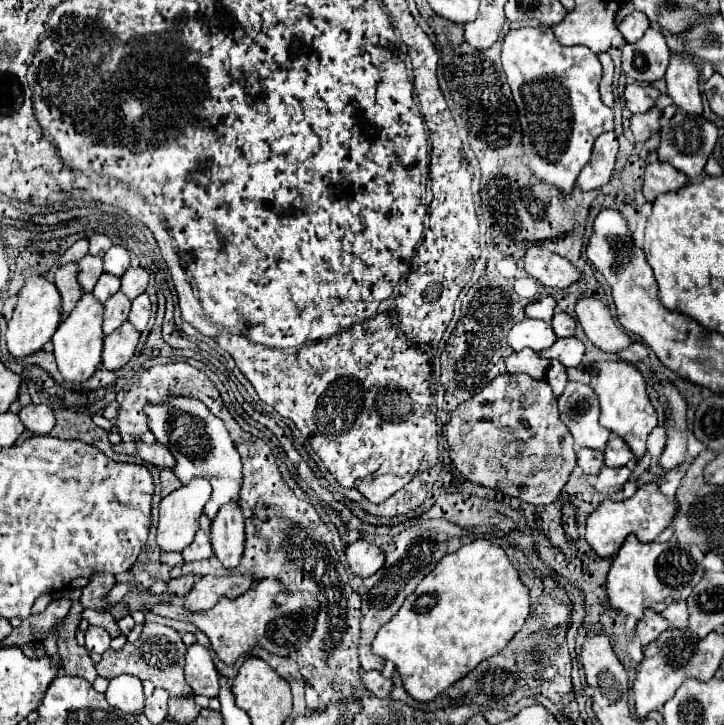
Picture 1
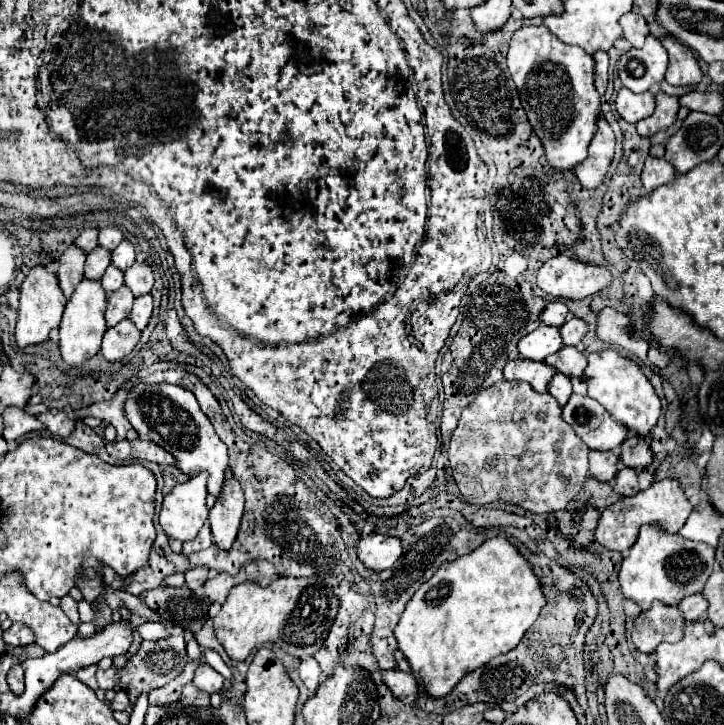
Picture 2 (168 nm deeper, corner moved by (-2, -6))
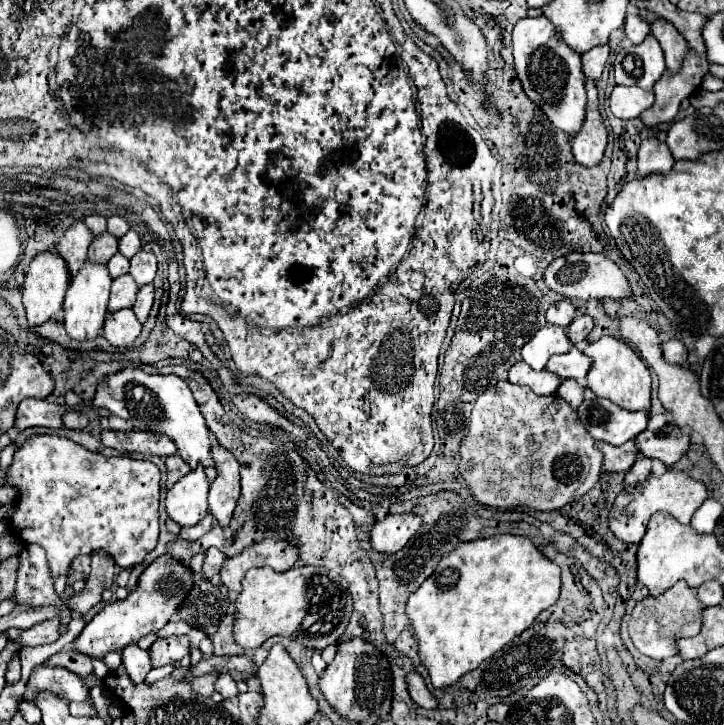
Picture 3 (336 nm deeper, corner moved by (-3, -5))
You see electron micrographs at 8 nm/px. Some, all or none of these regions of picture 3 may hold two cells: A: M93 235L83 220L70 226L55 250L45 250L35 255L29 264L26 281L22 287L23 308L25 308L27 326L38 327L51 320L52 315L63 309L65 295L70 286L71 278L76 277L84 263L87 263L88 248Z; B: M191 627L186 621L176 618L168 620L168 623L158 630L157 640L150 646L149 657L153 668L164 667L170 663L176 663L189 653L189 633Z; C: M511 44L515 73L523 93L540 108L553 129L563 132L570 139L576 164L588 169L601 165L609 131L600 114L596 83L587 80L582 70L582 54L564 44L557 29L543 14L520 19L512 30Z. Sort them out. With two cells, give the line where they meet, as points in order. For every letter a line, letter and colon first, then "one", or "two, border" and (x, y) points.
A: two, border (55, 249), (64, 263), (71, 277)
B: two, border (186, 635), (172, 635), (157, 639)
C: two, border (586, 79), (584, 83), (586, 91), (585, 118), (580, 125), (579, 131), (570, 139)

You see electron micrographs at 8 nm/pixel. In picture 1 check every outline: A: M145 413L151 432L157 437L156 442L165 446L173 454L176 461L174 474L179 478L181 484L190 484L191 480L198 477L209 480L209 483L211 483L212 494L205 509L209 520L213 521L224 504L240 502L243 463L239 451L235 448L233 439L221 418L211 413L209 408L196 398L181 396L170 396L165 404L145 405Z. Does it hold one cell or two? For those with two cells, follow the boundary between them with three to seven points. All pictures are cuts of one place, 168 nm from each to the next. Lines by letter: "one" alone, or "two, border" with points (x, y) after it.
A: one

